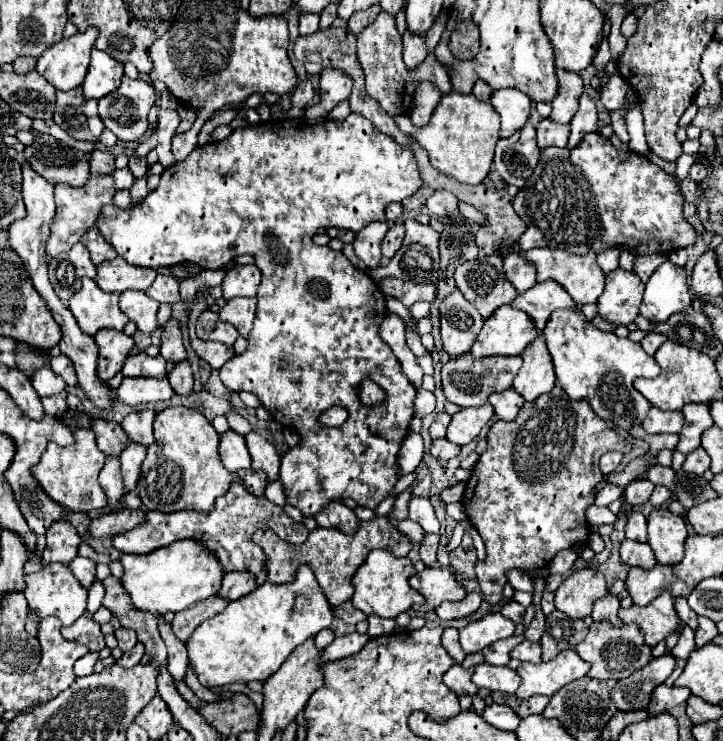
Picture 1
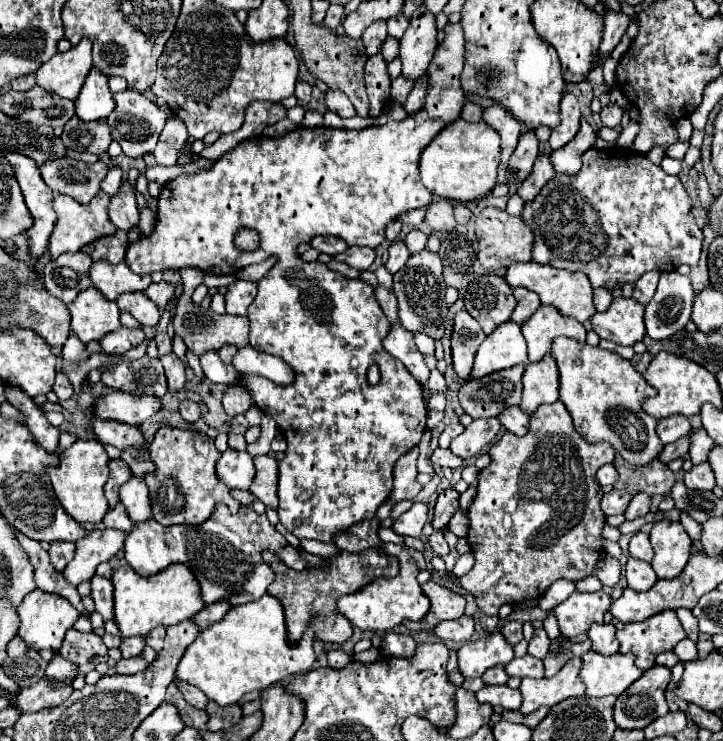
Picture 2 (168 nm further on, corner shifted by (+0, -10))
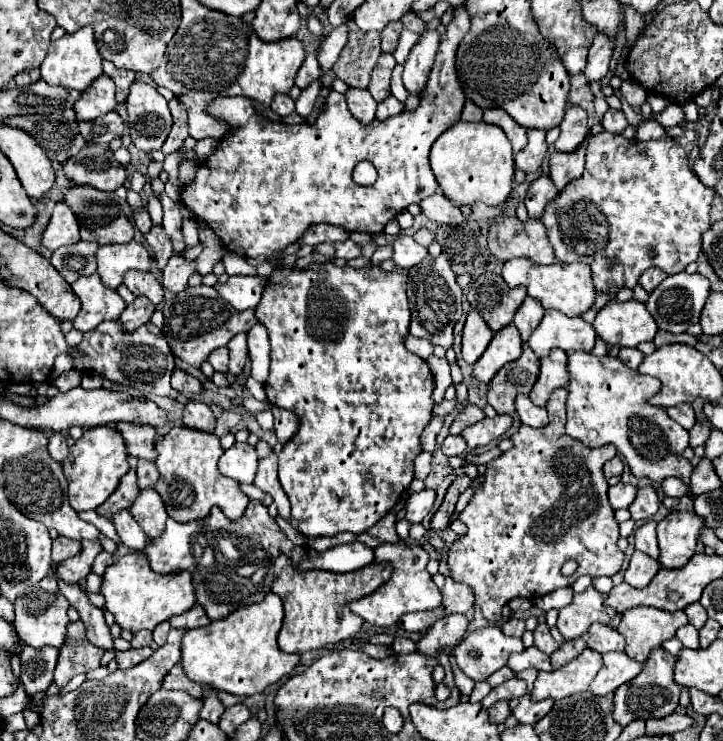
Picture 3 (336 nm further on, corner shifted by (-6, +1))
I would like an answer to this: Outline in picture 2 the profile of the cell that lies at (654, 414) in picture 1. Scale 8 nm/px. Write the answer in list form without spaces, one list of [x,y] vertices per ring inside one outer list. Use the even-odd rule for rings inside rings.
[[[672,415],[672,417],[664,417],[658,421],[658,427],[656,427],[656,433],[658,437],[662,439],[662,443],[674,443],[678,441],[680,437],[688,435],[692,431],[690,427],[690,421],[684,417],[684,415]]]

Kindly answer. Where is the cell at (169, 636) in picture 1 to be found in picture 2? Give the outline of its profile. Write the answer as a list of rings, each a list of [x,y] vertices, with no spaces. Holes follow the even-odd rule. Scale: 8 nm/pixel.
[[[176,679],[176,685],[178,685],[178,689],[180,689],[182,695],[184,695],[184,699],[186,699],[190,705],[194,705],[196,709],[206,709],[208,697],[206,697],[202,691],[198,691],[196,687],[192,687],[192,685],[188,685],[188,683],[182,683],[182,681],[178,681],[178,679]]]

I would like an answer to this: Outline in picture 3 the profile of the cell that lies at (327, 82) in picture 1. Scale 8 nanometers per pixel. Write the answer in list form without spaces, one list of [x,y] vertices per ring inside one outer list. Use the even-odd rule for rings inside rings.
[[[348,88],[348,92],[344,94],[348,108],[352,112],[354,118],[358,118],[360,122],[370,122],[374,120],[374,112],[376,112],[376,102],[370,96],[370,92],[360,90],[360,88]]]

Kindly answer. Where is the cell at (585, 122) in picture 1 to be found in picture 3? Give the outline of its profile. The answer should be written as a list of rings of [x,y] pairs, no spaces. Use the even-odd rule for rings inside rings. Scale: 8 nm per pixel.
[[[590,134],[574,152],[554,152],[550,156],[550,178],[554,180],[558,190],[562,190],[570,180],[576,180],[578,176],[582,176],[588,140],[590,140]]]

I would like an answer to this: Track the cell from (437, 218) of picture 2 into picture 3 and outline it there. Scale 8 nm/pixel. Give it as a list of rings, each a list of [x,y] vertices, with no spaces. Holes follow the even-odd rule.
[[[438,192],[438,194],[434,194],[434,196],[426,198],[426,200],[422,200],[420,208],[422,208],[422,212],[430,220],[434,220],[438,224],[460,224],[460,222],[468,220],[462,214],[462,210],[458,206],[454,206],[442,192]]]

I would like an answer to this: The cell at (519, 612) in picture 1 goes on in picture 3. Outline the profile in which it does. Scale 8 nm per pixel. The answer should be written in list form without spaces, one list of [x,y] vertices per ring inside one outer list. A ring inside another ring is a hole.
[[[510,618],[504,626],[502,626],[502,630],[504,630],[504,634],[506,636],[522,636],[524,634],[524,620],[520,620],[520,618]]]

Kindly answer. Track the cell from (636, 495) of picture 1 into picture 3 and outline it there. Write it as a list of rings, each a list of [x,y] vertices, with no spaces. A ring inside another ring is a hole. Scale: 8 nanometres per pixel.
[[[644,486],[638,490],[636,494],[636,500],[630,504],[630,512],[632,512],[632,518],[638,522],[638,520],[648,520],[652,514],[656,514],[658,510],[658,496],[656,496],[656,490],[652,486]]]

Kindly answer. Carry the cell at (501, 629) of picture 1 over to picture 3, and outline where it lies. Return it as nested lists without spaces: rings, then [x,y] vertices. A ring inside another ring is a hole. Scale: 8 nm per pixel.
[[[486,626],[468,634],[456,648],[458,666],[472,680],[486,680],[492,672],[506,666],[512,652],[522,652],[520,638],[510,638],[500,626]]]

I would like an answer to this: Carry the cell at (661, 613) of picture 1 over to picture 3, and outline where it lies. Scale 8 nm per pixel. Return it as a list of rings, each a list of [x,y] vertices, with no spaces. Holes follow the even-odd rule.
[[[638,606],[622,614],[618,632],[626,638],[626,654],[638,662],[644,662],[652,648],[672,638],[676,630],[686,624],[688,618],[684,610],[666,612],[660,608]]]

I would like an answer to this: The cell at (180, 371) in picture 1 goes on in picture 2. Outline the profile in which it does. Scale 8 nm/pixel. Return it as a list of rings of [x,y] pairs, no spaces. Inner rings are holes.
[[[190,399],[180,401],[180,415],[184,417],[186,423],[196,423],[200,419],[200,407],[198,407],[198,403],[194,403]]]

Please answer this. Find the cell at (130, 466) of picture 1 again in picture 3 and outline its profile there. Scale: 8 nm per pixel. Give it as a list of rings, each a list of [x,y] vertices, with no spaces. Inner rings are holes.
[[[144,488],[138,492],[138,496],[130,508],[130,514],[144,528],[148,538],[160,536],[164,522],[168,518],[166,508],[162,504],[162,498],[158,496],[158,492],[154,488]]]

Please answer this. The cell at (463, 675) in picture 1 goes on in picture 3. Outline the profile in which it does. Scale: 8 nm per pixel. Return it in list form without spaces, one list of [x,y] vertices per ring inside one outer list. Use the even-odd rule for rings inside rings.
[[[500,700],[488,708],[488,716],[490,716],[490,720],[494,720],[494,724],[504,722],[508,714],[510,714],[510,708],[508,708],[506,700]]]

